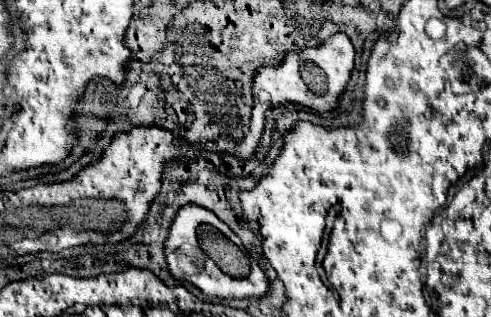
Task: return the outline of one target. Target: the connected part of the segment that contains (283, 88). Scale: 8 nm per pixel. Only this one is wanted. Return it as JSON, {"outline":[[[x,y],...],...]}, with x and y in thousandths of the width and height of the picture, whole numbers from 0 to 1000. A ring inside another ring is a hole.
{"outline":[[[680,104],[672,110],[656,142],[648,148],[619,148],[615,161],[591,161],[578,174],[570,205],[546,205],[546,211],[525,211],[517,243],[513,243],[513,306],[517,306],[517,344],[513,344],[513,375],[509,375],[509,413],[493,445],[473,445],[473,438],[456,438],[456,476],[477,483],[489,502],[505,502],[513,495],[530,420],[534,420],[534,388],[538,388],[538,350],[554,331],[566,325],[611,325],[619,338],[631,338],[640,350],[668,350],[684,338],[684,312],[688,300],[701,287],[713,224],[721,211],[721,142],[713,129],[713,117],[705,104]],[[644,218],[652,218],[664,243],[668,243],[668,281],[664,293],[640,293],[623,256],[619,237],[640,237]]]}

